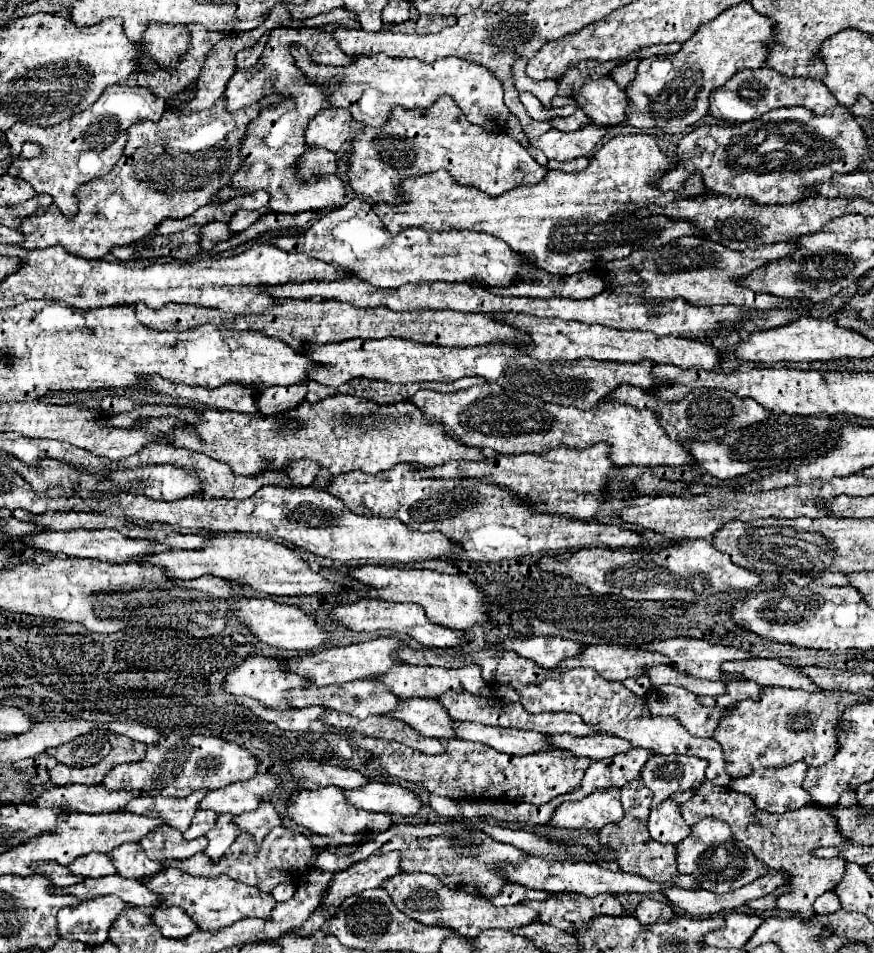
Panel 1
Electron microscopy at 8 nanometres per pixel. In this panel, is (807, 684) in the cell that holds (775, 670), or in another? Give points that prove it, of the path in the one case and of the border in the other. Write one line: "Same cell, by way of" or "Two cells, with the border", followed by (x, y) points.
Same cell, by way of (790, 673)

